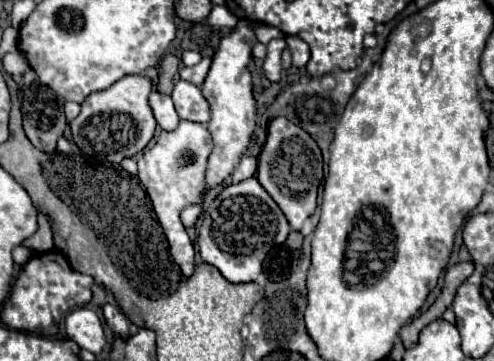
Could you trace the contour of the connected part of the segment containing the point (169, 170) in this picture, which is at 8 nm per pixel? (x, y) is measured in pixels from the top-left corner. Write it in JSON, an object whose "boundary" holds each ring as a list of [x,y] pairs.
{"boundary":[[[181,120],[177,130],[173,130],[173,132],[162,131],[165,130],[157,126],[151,142],[137,160],[139,180],[145,186],[149,198],[153,202],[153,210],[159,218],[159,224],[161,224],[167,240],[169,240],[169,250],[171,250],[173,260],[181,266],[183,276],[191,276],[193,268],[195,268],[195,262],[193,262],[195,250],[193,250],[187,230],[179,218],[179,212],[185,206],[189,206],[201,198],[199,192],[205,188],[205,166],[207,166],[207,158],[213,150],[213,140],[211,140],[209,130],[203,124],[187,122],[187,120]]]}

